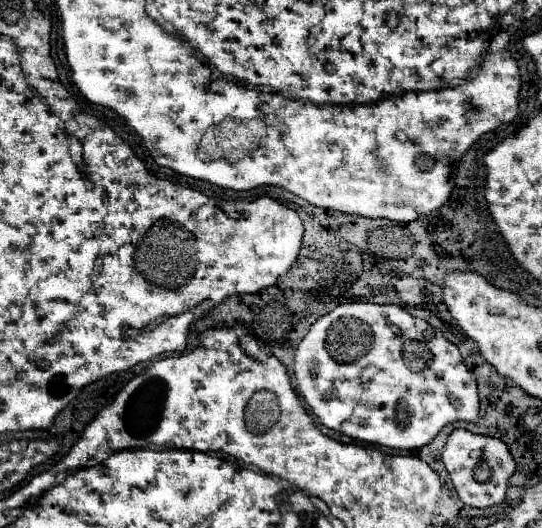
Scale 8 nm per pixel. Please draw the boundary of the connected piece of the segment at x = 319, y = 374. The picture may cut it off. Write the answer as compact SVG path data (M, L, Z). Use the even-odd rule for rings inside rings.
M369 302L339 304L333 312L321 316L299 342L293 376L297 390L323 426L367 444L417 450L429 444L449 422L477 422L479 416L475 374L463 364L457 346L401 306Z

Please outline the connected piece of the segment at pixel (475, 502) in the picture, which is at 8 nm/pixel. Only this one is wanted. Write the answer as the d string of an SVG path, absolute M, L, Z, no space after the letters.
M453 430L447 438L441 458L459 498L467 506L487 508L493 504L501 504L505 500L507 480L515 472L515 460L509 454L509 448L499 438L473 434L469 430Z

